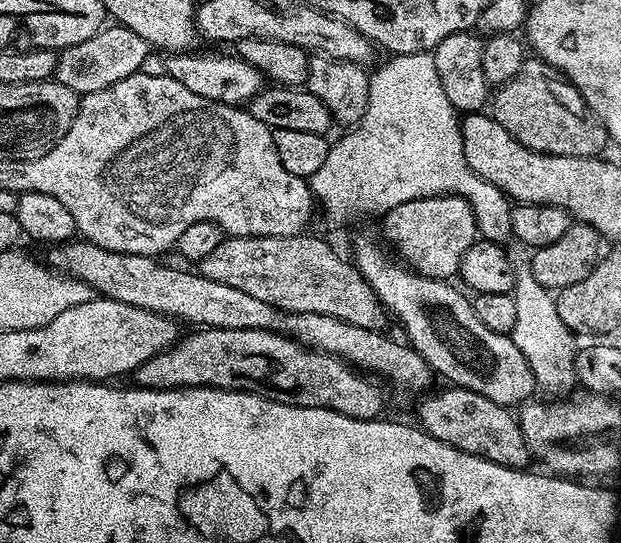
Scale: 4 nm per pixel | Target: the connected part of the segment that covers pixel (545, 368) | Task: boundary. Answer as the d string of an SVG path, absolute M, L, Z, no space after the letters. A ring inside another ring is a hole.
M512 252L508 256L510 266L514 269L515 286L512 295L517 307L517 321L510 337L526 358L531 372L535 376L537 387L550 398L562 398L569 395L576 386L576 353L577 337L558 317L553 293L538 283L532 268L532 252ZM516 256L520 256L520 264L516 264Z

